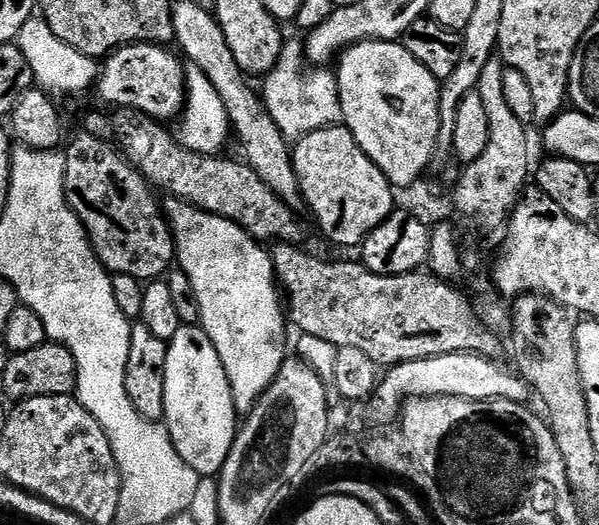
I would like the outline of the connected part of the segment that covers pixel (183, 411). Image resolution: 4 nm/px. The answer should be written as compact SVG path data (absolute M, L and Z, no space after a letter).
M198 324L183 325L178 330L178 338L186 338L190 346L175 345L168 358L168 390L172 396L167 397L164 404L164 425L174 442L176 452L180 452L188 468L195 470L199 476L217 476L221 474L222 465L228 460L234 439L238 437L240 415L234 407L232 388L228 384L228 376L224 374L224 364L217 361L213 363L212 368L218 379L208 383L202 390L202 382L194 371L198 366L197 360L194 359L198 350L194 345L197 344L198 338L200 342L202 337L202 328Z

